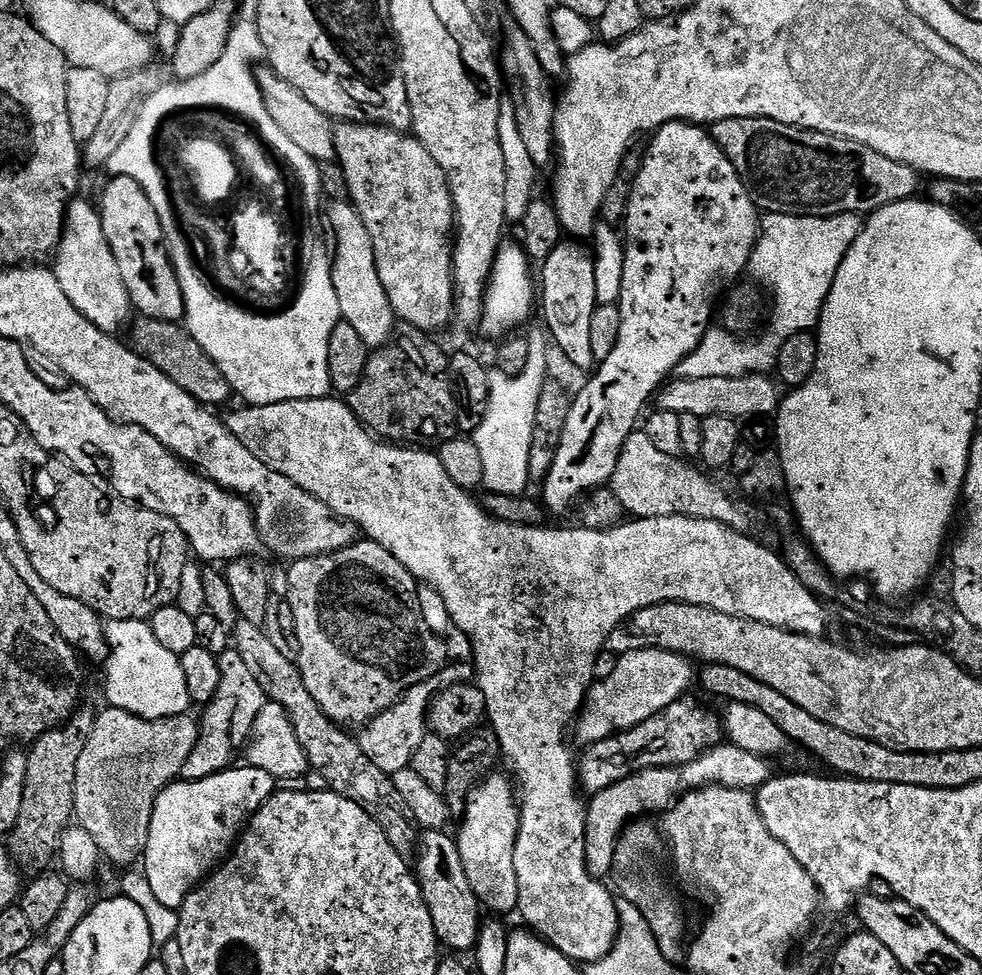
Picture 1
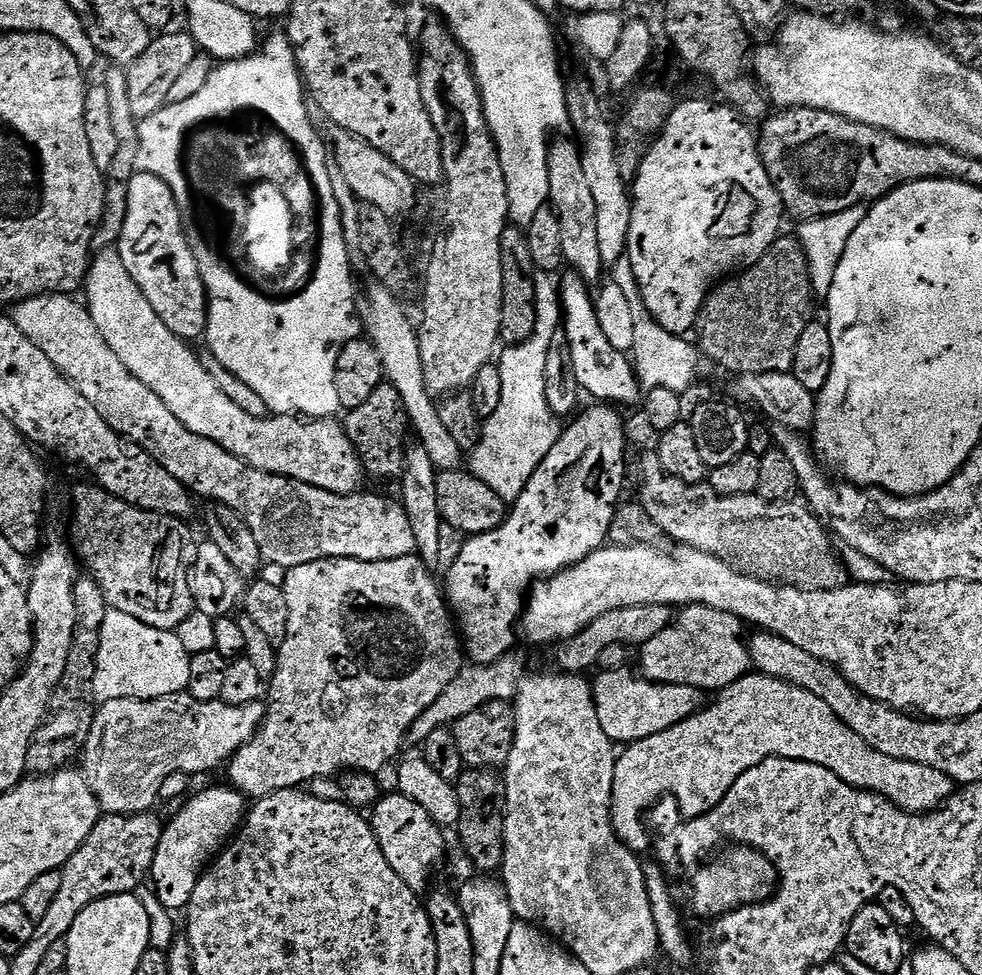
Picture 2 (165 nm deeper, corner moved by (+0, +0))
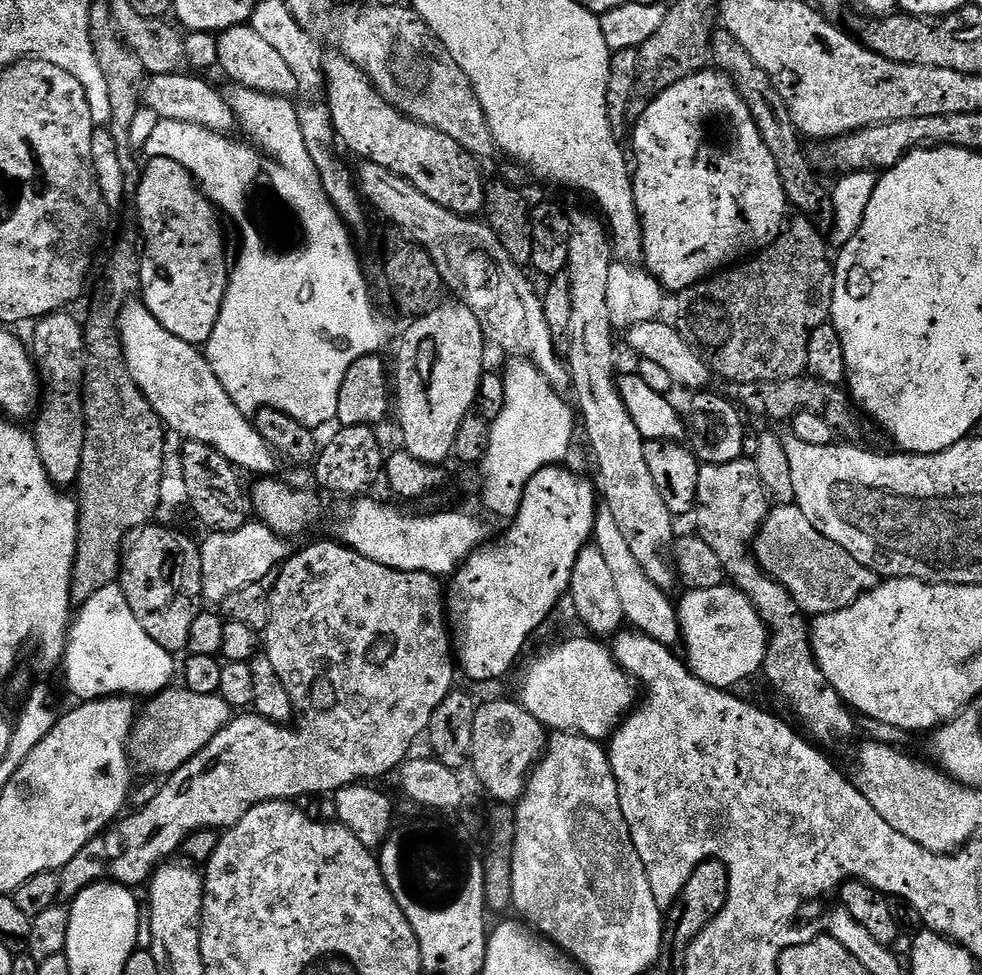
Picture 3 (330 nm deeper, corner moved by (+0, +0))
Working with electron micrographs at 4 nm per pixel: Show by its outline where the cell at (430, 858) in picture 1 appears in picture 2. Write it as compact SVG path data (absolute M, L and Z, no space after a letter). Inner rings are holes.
M399 794L381 795L370 809L370 823L378 838L378 846L382 846L382 854L386 854L386 862L390 862L390 870L394 870L410 890L427 893L428 876L434 875L436 867L444 860L445 829L436 824L418 802L410 802L410 798Z

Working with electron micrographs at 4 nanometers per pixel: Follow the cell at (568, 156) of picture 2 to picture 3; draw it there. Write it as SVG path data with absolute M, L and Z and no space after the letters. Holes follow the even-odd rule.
M588 220L581 228L580 225L573 227L570 234L570 254L566 269L574 302L570 384L573 389L576 387L575 403L582 417L582 428L583 431L584 428L588 431L592 452L596 455L597 466L600 467L600 478L604 482L602 494L608 498L607 511L614 514L614 522L618 522L622 538L626 538L626 544L630 546L634 558L638 558L642 570L646 570L650 580L659 588L672 590L678 584L678 573L670 559L670 549L674 544L674 517L666 506L663 492L658 490L652 465L648 463L644 435L634 424L634 418L630 418L630 410L626 410L620 397L616 344L612 341L614 329L608 301L614 253L609 229L601 224L596 220Z

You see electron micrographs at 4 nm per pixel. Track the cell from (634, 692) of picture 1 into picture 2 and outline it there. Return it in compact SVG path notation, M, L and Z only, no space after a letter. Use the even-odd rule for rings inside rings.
M690 604L675 617L672 626L662 630L639 649L644 679L653 684L685 684L701 690L719 690L747 676L752 668L746 625L734 614L710 606Z

